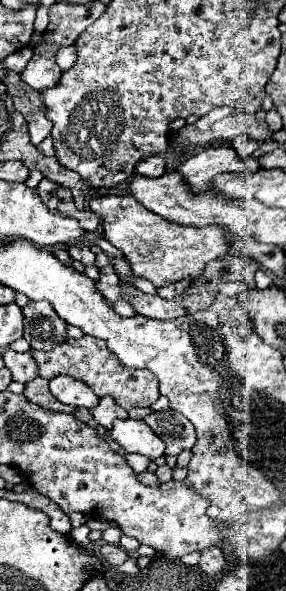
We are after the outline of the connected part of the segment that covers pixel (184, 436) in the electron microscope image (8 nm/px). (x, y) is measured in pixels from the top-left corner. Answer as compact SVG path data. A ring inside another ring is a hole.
M162 410L162 412L152 412L144 418L144 422L154 430L156 436L162 438L162 442L166 444L168 448L168 456L178 456L182 450L190 450L196 442L196 432L194 432L194 426L182 416L178 414L176 410Z

